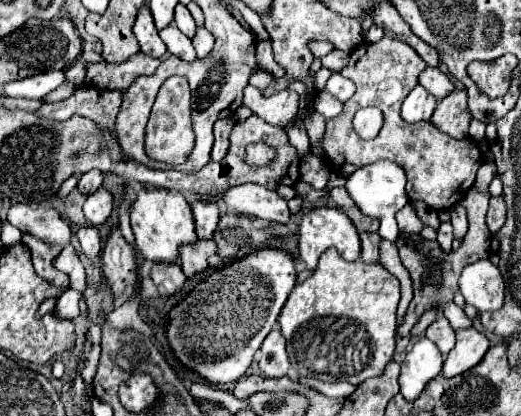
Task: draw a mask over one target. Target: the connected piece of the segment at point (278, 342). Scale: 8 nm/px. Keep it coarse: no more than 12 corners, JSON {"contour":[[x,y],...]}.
{"contour":[[280,329],[264,339],[258,365],[266,377],[284,377],[290,359]]}

